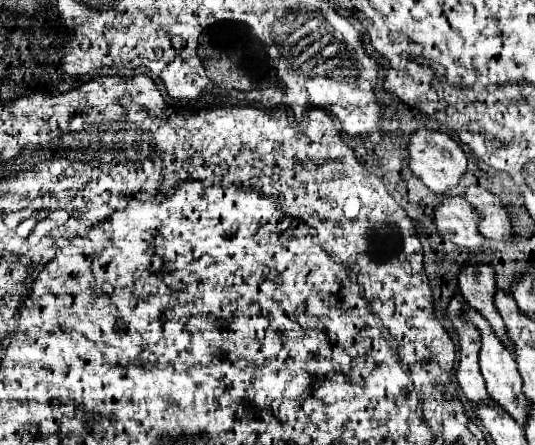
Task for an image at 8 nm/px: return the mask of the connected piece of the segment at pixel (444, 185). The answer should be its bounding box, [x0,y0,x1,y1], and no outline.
[408,128,466,194]

